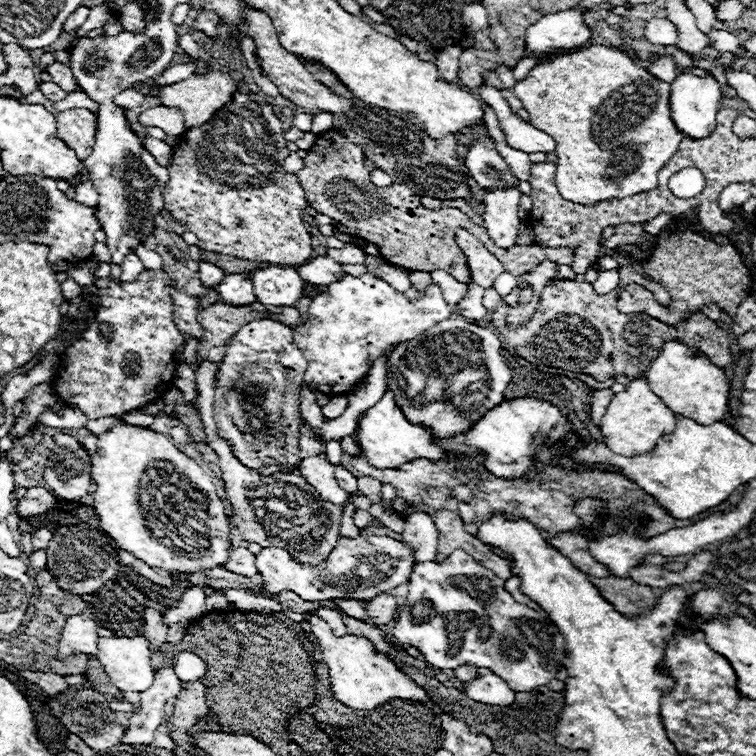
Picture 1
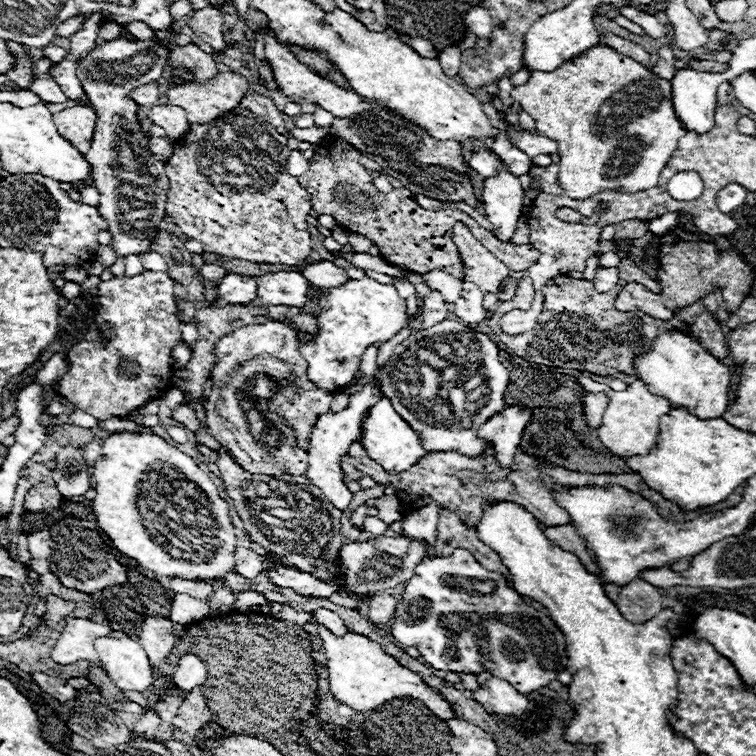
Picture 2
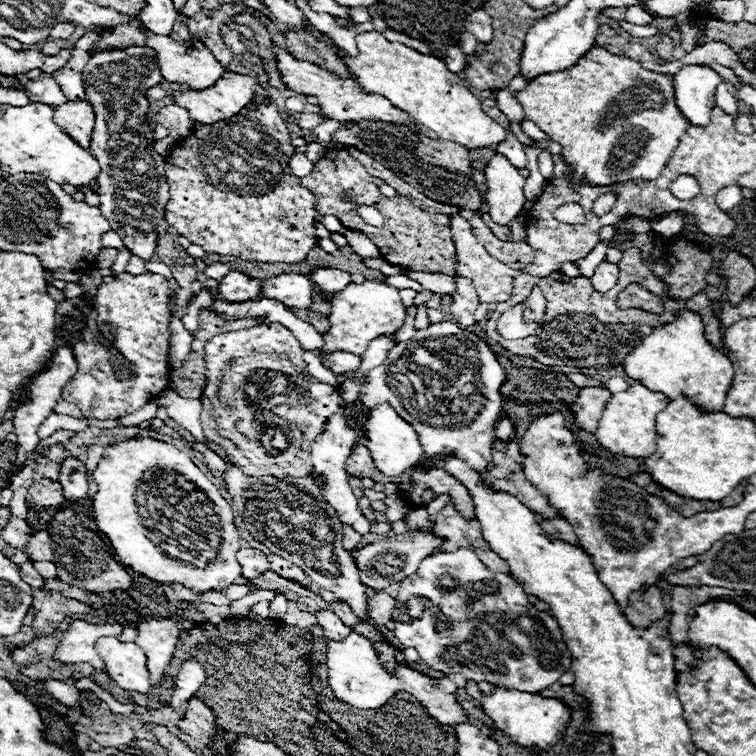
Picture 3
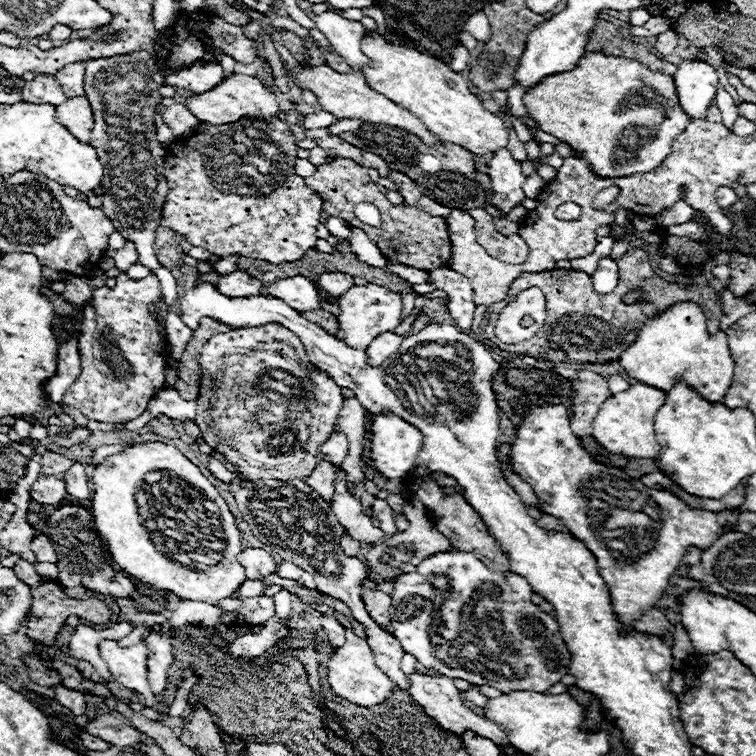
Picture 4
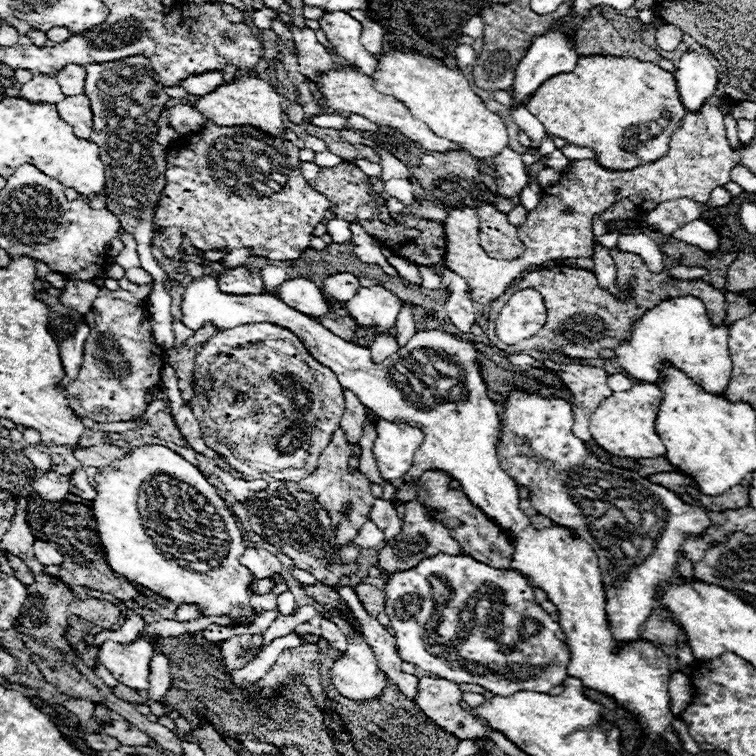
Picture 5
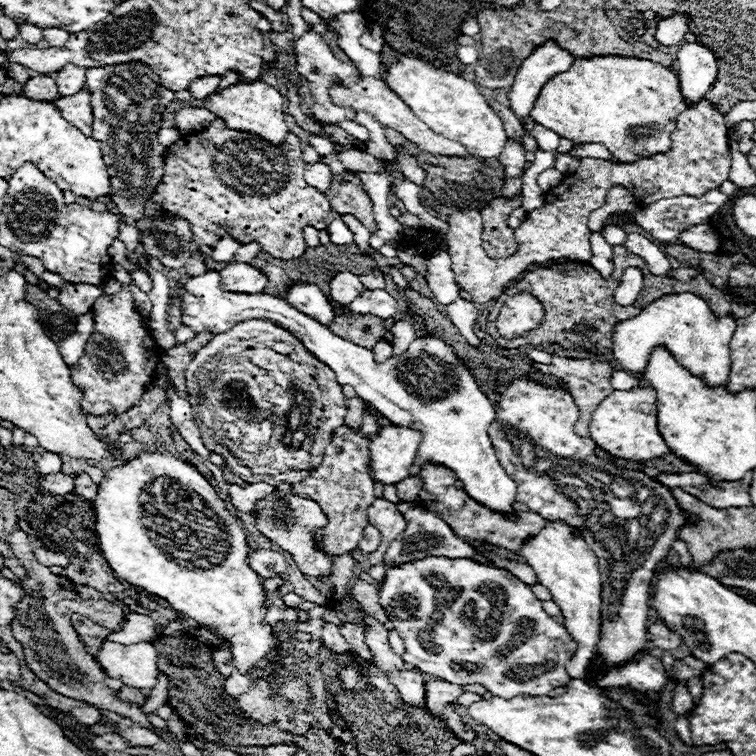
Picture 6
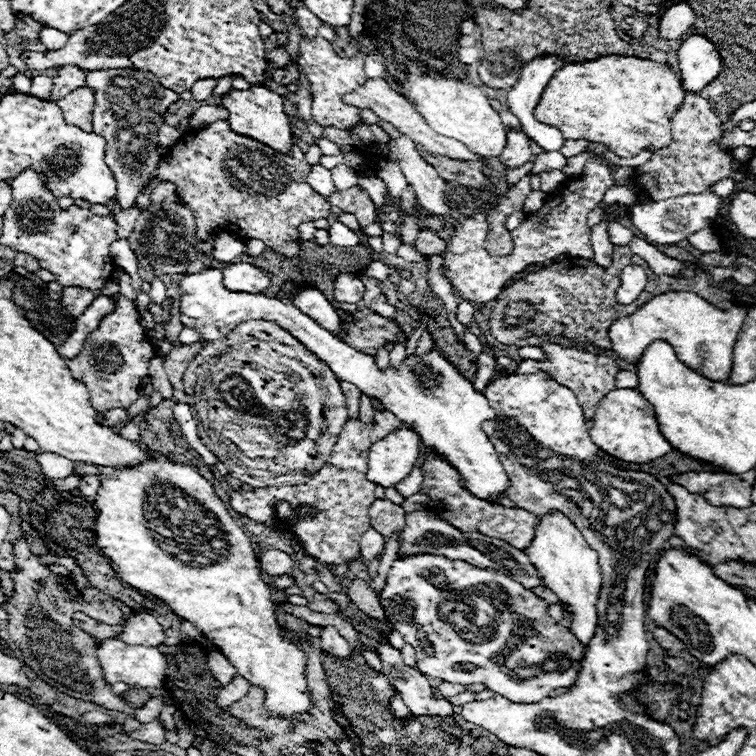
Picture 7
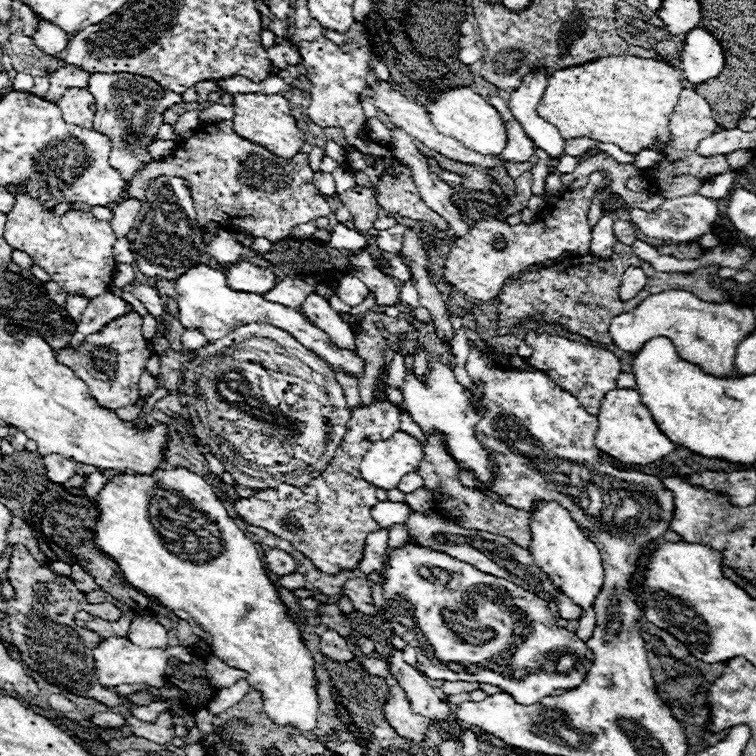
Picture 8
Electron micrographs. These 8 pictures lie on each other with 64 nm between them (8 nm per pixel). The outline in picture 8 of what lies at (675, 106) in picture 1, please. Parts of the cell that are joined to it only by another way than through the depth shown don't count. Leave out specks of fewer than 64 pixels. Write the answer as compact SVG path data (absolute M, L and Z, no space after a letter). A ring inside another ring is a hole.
M694 28L686 34L680 62L684 78L692 84L702 84L710 78L716 78L724 68L722 48L704 28Z

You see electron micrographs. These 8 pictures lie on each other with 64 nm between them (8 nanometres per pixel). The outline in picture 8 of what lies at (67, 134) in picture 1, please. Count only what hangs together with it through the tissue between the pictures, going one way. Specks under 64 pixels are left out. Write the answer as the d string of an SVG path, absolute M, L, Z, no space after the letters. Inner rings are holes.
M72 88L56 104L60 106L62 116L68 124L92 128L96 102L94 96L88 92L88 88Z

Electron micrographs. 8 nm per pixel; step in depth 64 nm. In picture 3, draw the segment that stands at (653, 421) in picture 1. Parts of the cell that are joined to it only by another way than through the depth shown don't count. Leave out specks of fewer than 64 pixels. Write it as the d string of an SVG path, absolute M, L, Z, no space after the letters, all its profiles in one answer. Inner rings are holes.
M571 372L571 373L567 373L566 375L579 388L605 386L604 383L600 383L600 382L598 382L596 380L593 380L592 378L588 378L585 375L581 374L581 373L572 373ZM636 382L624 392L612 394L610 402L604 408L600 418L596 440L610 452L630 456L630 458L644 458L656 452L656 416L668 406L668 398L664 394L648 390L644 384Z

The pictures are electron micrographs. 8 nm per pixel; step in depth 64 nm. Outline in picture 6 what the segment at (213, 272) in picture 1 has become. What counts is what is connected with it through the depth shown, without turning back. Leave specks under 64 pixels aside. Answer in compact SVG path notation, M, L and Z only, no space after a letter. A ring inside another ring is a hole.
M256 242L244 244L244 246L240 246L240 250L236 250L232 262L250 262L258 252L260 252L260 246Z

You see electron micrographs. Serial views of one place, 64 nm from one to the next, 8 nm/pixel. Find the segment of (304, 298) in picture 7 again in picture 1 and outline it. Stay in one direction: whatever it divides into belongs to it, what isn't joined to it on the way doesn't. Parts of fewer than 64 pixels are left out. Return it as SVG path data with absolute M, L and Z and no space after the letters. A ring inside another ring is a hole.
M266 266L248 272L252 278L254 294L262 304L294 306L304 290L304 280L292 266Z

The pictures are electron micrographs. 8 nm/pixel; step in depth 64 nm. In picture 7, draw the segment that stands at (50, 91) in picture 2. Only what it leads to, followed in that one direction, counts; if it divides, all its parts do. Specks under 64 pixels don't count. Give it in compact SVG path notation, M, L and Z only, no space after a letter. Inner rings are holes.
M40 74L40 76L34 76L32 78L32 86L30 86L30 96L36 96L36 98L48 98L50 100L50 90L52 90L52 78Z

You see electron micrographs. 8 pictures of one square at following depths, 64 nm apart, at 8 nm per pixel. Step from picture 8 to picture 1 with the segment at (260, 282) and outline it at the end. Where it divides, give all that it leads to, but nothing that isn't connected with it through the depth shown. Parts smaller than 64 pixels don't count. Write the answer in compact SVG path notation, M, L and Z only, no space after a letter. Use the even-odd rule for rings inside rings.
M228 274L218 286L216 292L220 294L222 302L230 306L248 306L256 302L256 294L252 282L244 274Z

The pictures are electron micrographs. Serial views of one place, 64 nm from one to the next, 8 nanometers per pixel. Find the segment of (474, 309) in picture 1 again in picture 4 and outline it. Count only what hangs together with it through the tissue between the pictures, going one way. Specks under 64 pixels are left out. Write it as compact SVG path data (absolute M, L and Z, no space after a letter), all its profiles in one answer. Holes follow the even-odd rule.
M432 270L428 272L432 284L412 284L412 289L418 294L425 294L440 288L449 296L447 308L454 320L454 326L468 332L472 328L472 316L474 316L474 290L470 286L470 280L462 274L456 274L454 270Z

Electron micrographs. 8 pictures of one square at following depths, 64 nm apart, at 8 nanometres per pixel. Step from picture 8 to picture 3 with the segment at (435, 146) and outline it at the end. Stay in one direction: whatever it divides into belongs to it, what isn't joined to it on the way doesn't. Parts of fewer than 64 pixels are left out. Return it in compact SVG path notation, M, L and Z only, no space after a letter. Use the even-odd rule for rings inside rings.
M272 46L272 52L274 52L274 58L276 58L276 66L278 66L280 78L282 78L282 82L286 84L286 88L290 88L290 90L294 90L296 94L302 94L302 96L316 96L316 98L318 98L318 106L320 106L320 110L322 110L326 116L330 116L330 118L334 118L334 120L338 120L338 122L364 120L364 118L382 120L382 122L406 122L408 126L416 128L408 114L404 114L402 110L396 110L384 96L364 94L364 92L356 86L356 82L354 82L352 78L340 80L340 78L336 78L334 74L318 68L316 64L296 60L292 54L288 54L286 50L282 50L282 48L278 48L278 46Z

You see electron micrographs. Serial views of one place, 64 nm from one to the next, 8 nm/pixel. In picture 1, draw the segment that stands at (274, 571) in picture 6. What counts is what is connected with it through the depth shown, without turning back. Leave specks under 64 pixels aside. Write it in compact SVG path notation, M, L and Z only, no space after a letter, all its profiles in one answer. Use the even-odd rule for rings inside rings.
M234 548L234 550L230 550L230 560L224 564L224 568L228 572L242 574L242 576L250 578L250 576L258 574L254 560L256 560L256 556L248 548Z

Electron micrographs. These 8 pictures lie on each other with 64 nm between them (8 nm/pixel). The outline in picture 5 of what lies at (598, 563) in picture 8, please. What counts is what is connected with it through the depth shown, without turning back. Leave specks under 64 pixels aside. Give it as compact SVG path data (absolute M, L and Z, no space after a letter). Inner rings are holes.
M210 276L198 278L186 288L182 296L182 322L192 330L204 326L204 322L212 322L222 330L254 322L280 324L292 330L302 340L310 356L322 366L330 368L340 386L354 392L372 414L384 420L400 420L422 430L424 442L420 450L416 450L412 470L408 470L404 480L414 482L426 470L442 470L452 474L470 502L512 538L512 570L524 574L534 588L544 590L548 600L558 608L558 622L566 634L572 654L568 674L580 678L586 688L612 696L618 706L638 720L642 734L652 742L666 746L668 752L678 752L682 748L682 740L674 728L678 716L670 710L668 656L658 644L642 638L628 644L618 644L612 638L606 618L606 594L594 550L588 546L588 542L580 540L564 526L534 529L530 518L520 510L516 482L500 468L496 456L500 416L496 404L488 396L486 382L482 380L478 362L480 350L472 340L454 336L446 330L422 330L416 332L406 346L388 356L382 364L374 364L370 362L368 348L334 336L322 324L290 308L280 298L272 294L224 294L218 290L216 278ZM462 394L468 398L460 402L436 404L436 396Z

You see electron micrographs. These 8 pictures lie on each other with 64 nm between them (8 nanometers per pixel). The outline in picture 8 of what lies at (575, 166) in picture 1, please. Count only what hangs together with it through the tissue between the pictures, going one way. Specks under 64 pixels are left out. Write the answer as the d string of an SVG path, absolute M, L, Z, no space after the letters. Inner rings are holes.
M606 56L580 66L556 70L548 80L544 98L540 100L536 112L546 122L552 122L552 126L560 130L564 140L590 138L596 142L616 144L628 154L638 154L652 144L662 144L670 140L668 116L678 104L682 90L682 74L668 62L638 56Z

